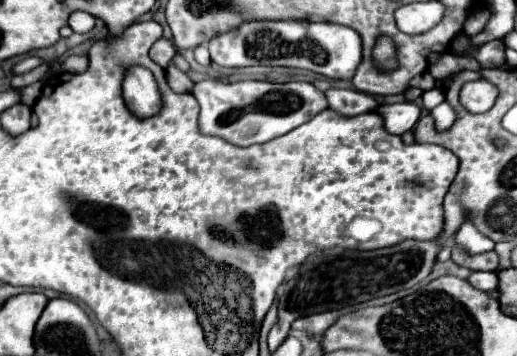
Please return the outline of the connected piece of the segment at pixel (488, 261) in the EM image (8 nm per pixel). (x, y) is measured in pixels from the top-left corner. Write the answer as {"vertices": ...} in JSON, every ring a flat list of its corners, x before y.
{"vertices":[[452,250,452,260,470,270,496,270,500,266,500,256,494,250,480,256,466,256,460,250]]}

